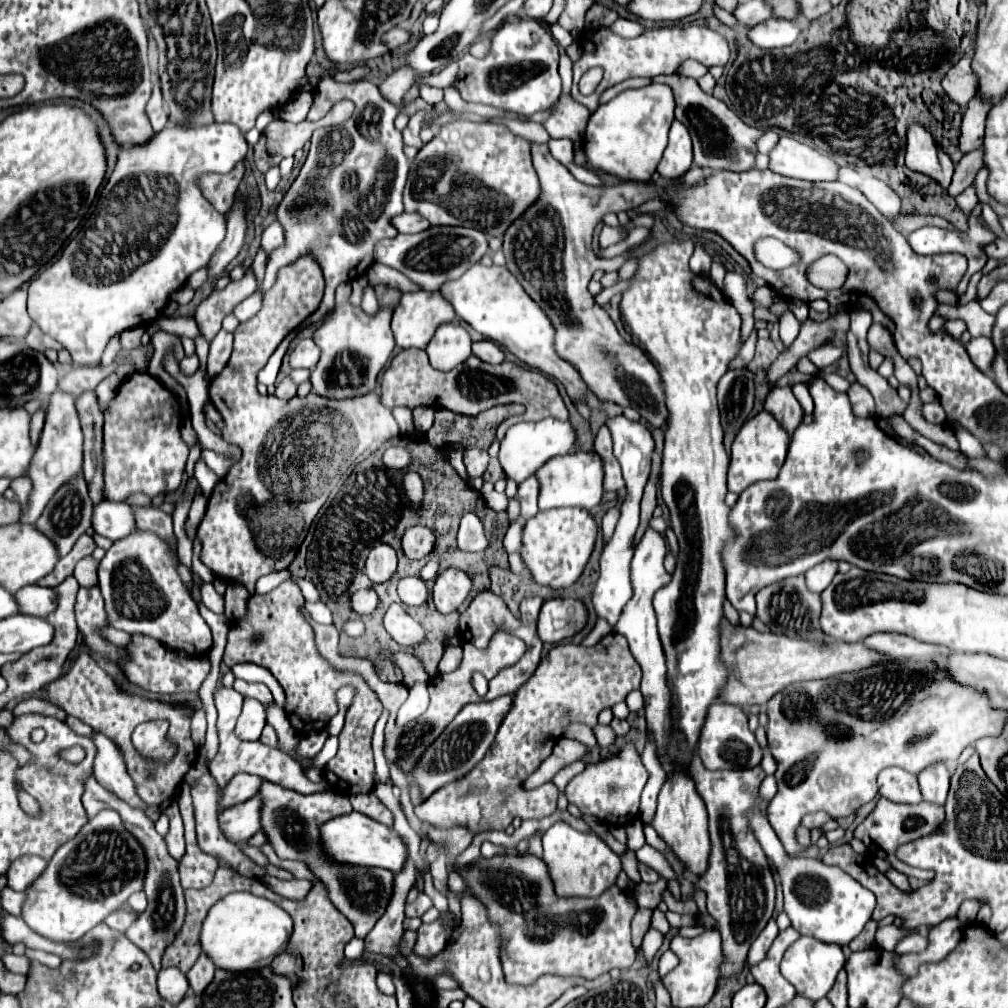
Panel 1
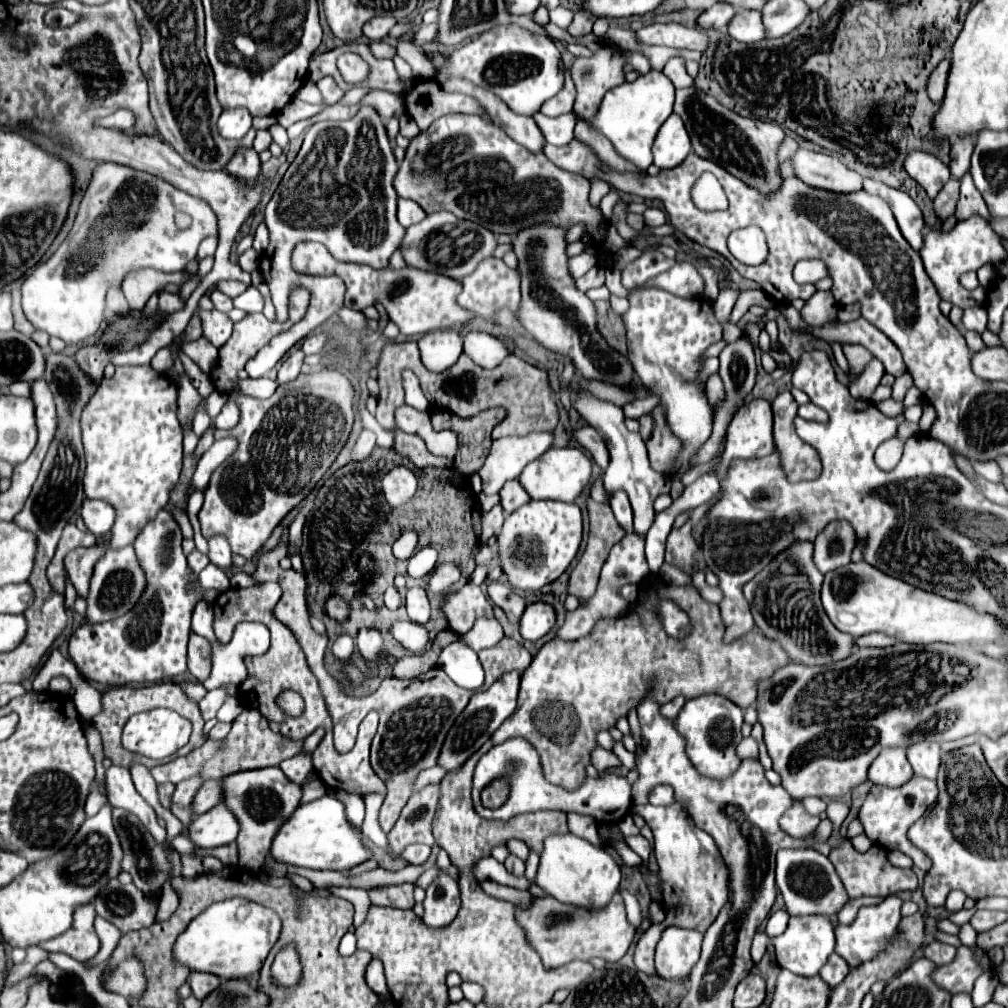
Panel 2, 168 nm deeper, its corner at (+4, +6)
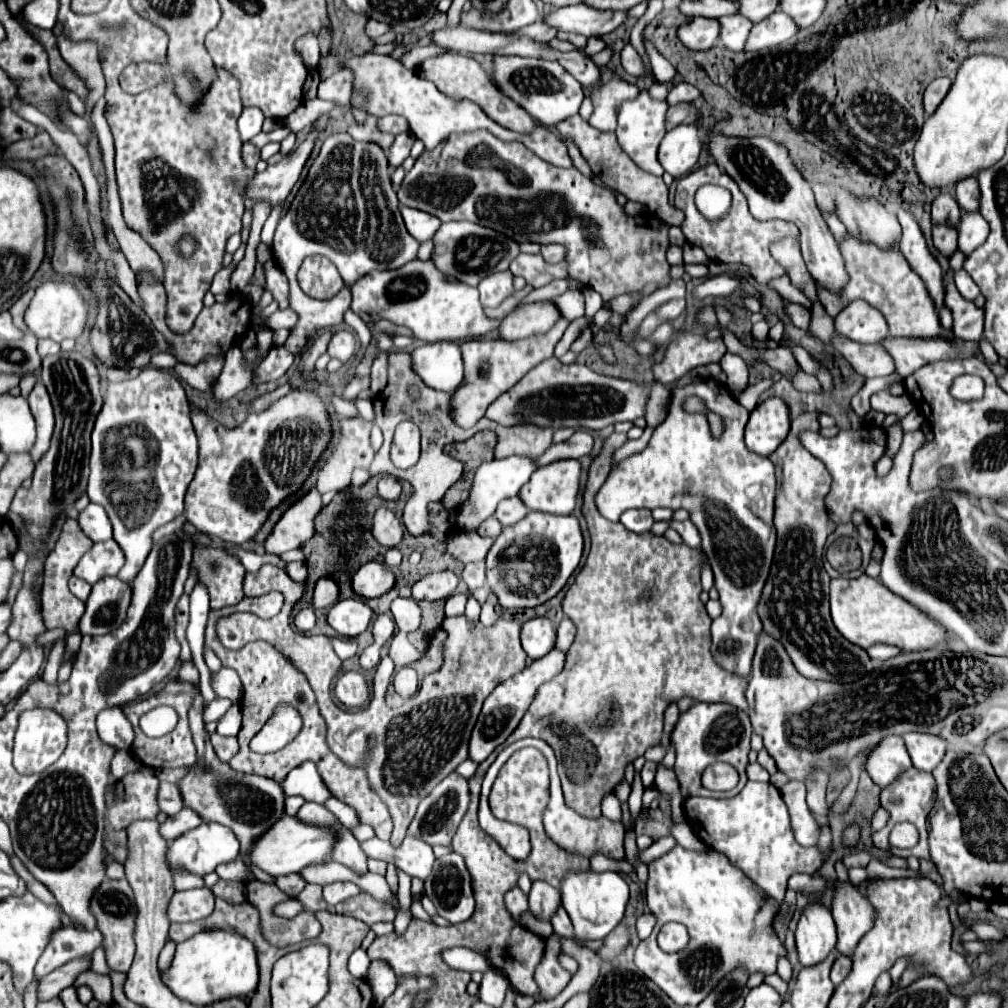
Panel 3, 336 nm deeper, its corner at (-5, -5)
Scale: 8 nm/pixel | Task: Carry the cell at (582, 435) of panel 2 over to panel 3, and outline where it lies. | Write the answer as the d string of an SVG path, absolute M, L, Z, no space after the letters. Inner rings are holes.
M575 431L567 441L551 445L541 457L539 465L547 465L559 459L579 459L593 451L593 437L587 431Z

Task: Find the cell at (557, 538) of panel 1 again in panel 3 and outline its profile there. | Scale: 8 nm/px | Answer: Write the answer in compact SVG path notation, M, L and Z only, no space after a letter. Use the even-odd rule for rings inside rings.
M531 511L519 523L505 527L501 535L495 539L489 555L487 555L487 583L491 591L497 595L503 607L519 609L519 607L537 607L555 597L567 583L567 579L577 569L583 555L583 533L575 515L551 515Z

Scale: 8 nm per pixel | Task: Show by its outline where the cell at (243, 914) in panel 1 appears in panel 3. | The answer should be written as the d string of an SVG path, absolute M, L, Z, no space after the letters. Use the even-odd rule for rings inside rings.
M201 931L177 945L171 969L163 973L163 983L173 989L179 999L185 999L197 1007L211 1005L215 999L245 997L259 985L255 945L235 931Z

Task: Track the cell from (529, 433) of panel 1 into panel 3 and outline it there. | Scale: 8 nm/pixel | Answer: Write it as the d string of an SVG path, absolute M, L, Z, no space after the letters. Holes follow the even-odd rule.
M511 455L505 459L493 459L489 463L483 463L473 479L471 495L469 499L459 507L459 517L457 525L467 531L475 531L487 517L491 517L499 505L499 501L507 497L515 497L519 489L529 481L531 473L537 469L537 461L531 457L521 457L521 455Z

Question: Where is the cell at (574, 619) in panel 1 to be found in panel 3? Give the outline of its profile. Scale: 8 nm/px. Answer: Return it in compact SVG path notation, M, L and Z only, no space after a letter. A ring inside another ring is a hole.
M535 617L523 623L521 643L525 653L531 659L539 659L547 655L555 647L555 633L557 633L557 627L547 617Z

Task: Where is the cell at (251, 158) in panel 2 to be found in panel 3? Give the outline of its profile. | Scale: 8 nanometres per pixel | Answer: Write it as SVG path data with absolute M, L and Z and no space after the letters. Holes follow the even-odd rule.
M245 143L243 149L241 149L241 157L243 157L243 163L245 163L247 169L255 169L255 165L259 161L259 149L249 145L249 143Z

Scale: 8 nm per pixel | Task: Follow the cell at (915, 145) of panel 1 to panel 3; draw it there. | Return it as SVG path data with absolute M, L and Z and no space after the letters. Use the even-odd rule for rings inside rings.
M941 191L931 205L931 219L933 223L959 223L959 215L961 215L961 207L955 201L955 197L947 191Z

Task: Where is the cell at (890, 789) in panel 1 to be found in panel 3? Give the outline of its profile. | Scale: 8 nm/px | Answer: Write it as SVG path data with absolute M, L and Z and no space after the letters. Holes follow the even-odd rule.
M901 737L883 739L883 743L879 743L879 747L867 759L867 773L871 775L873 783L881 789L895 783L901 777L901 773L905 773L911 767L913 763Z

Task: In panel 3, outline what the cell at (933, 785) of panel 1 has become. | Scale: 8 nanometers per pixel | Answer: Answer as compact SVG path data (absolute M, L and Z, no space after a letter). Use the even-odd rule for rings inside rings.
M913 733L913 735L905 735L903 739L913 765L927 773L933 773L933 769L943 761L947 753L947 743L943 743L943 739L935 735Z

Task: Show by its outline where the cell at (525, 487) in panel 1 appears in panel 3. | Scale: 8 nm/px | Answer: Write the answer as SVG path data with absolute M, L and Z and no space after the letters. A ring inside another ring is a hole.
M511 497L511 499L505 499L503 503L499 503L495 515L501 521L501 525L507 527L507 525L515 525L517 521L521 521L527 515L527 507L521 501L521 497Z

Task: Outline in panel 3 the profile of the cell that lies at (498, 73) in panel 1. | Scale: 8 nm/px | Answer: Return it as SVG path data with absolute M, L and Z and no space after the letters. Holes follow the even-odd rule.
M495 55L491 81L499 87L499 91L503 95L507 95L517 105L521 105L543 127L555 127L555 123L575 115L585 97L581 83L575 77L567 75L567 71L563 71L563 67L555 61L513 57L513 55L509 55L509 57ZM531 85L535 85L535 87L531 87Z

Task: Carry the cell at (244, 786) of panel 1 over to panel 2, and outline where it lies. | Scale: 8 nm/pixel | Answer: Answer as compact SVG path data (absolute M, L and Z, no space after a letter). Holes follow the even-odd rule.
M208 780L202 784L202 788L198 788L196 796L194 796L194 804L190 808L194 808L194 814L204 814L210 808L214 808L216 804L222 802L222 782L220 780Z

